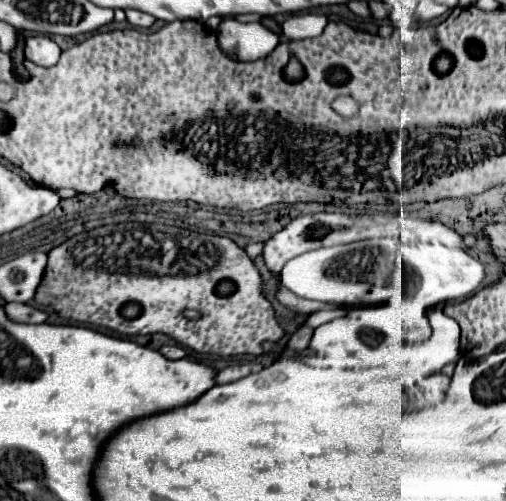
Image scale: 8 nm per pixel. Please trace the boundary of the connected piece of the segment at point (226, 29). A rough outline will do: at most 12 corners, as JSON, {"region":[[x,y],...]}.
{"region":[[223,18],[221,50],[241,62],[267,58],[279,36],[259,22]]}

